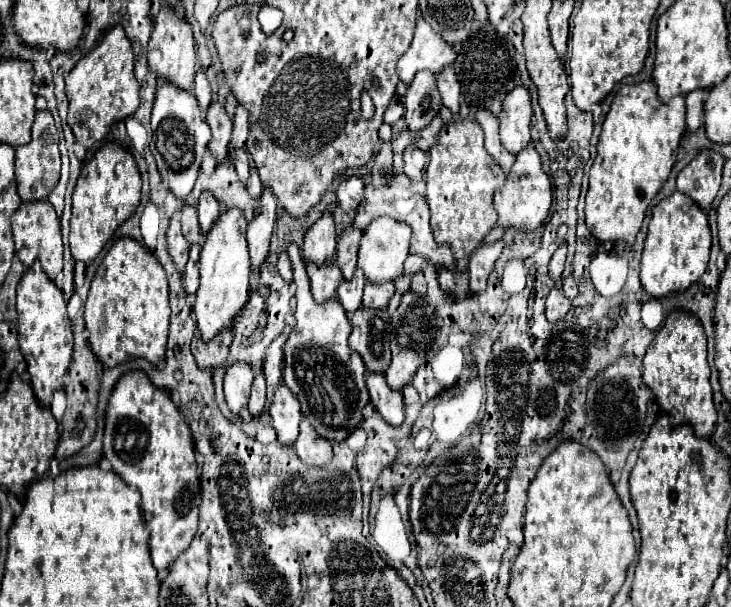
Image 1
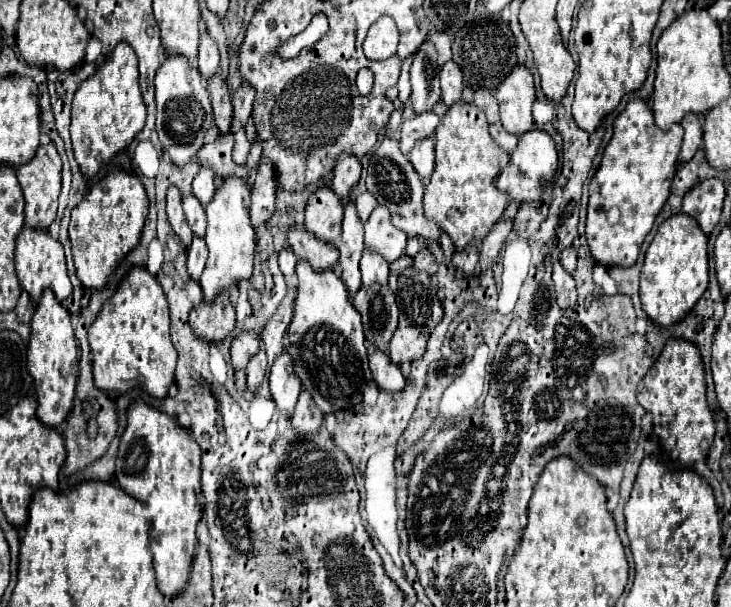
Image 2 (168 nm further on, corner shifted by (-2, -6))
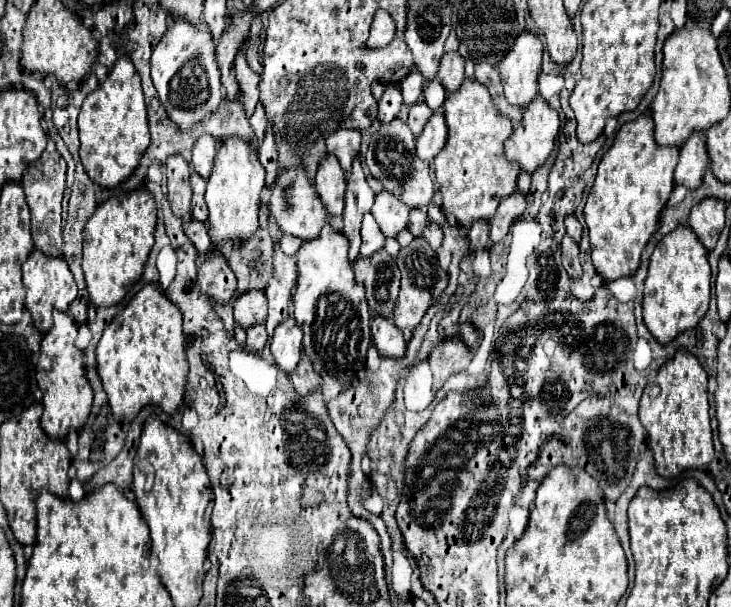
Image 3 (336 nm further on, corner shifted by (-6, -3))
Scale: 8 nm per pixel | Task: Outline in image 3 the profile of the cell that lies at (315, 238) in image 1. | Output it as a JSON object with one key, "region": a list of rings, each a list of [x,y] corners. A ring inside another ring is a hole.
{"region":[[[326,154],[318,164],[318,172],[314,178],[316,190],[332,216],[340,216],[344,210],[344,194],[346,194],[346,172],[342,170],[338,158],[334,154]]]}

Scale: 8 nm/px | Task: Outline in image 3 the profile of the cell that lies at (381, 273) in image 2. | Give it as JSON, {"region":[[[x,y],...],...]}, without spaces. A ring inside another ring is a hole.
{"region":[[[368,212],[362,220],[362,246],[360,246],[360,254],[362,256],[370,256],[378,250],[384,248],[384,234],[380,232],[378,224],[374,222],[372,214]]]}

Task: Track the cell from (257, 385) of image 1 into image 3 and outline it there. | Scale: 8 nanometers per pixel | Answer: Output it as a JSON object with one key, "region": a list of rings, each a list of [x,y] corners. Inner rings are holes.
{"region":[[[264,324],[250,326],[248,338],[246,338],[246,348],[248,350],[262,350],[266,340],[268,340],[268,334],[266,334],[266,326]]]}

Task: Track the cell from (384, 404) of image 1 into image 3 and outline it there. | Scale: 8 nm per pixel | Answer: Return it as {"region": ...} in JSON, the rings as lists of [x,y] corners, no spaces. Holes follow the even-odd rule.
{"region":[[[374,314],[372,318],[372,342],[382,356],[392,358],[402,356],[406,348],[402,330],[392,322],[392,318],[386,318],[382,314]]]}

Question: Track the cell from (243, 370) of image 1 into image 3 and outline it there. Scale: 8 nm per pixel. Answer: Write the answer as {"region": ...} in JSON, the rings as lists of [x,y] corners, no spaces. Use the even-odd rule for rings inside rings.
{"region":[[[246,290],[234,300],[234,318],[244,326],[252,326],[266,320],[266,296],[264,290]]]}

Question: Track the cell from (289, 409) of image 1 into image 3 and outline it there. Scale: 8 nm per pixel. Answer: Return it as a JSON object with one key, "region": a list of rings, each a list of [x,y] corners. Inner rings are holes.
{"region":[[[292,316],[280,322],[272,334],[272,354],[280,370],[290,374],[298,364],[300,350],[302,350],[302,330]]]}

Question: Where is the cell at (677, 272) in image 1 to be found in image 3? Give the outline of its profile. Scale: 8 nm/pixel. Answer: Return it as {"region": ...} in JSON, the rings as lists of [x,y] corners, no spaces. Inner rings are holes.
{"region":[[[678,226],[658,242],[650,260],[648,278],[644,282],[642,308],[644,324],[660,344],[668,344],[678,334],[696,328],[708,312],[710,264],[706,254],[706,248],[702,242],[698,242],[696,234],[688,226]]]}

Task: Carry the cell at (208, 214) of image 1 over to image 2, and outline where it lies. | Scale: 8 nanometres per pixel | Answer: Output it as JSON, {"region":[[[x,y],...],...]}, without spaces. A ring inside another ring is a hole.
{"region":[[[202,169],[194,183],[192,183],[192,189],[194,189],[194,195],[198,197],[198,201],[206,207],[206,203],[212,201],[214,197],[214,191],[216,191],[216,177],[214,173],[210,173],[210,169]]]}

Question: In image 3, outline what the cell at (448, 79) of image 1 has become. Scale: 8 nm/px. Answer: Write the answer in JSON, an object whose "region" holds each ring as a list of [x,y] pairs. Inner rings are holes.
{"region":[[[444,52],[438,66],[438,78],[448,92],[454,92],[464,80],[464,58],[458,52]]]}

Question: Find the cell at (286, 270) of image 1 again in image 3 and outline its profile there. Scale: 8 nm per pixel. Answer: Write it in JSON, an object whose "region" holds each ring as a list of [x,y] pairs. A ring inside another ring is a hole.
{"region":[[[282,234],[282,238],[280,238],[280,248],[290,256],[294,256],[298,252],[300,244],[302,244],[302,240],[298,236],[292,236],[292,234]]]}

